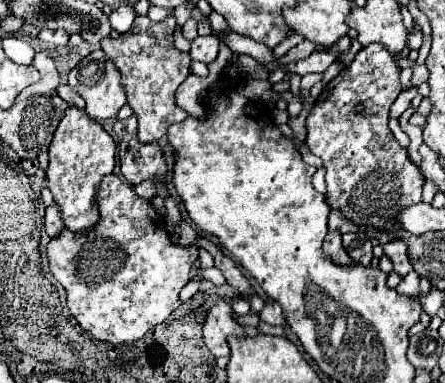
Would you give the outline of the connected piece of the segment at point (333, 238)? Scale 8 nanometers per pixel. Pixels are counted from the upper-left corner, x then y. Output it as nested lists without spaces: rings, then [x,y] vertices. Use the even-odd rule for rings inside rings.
[[[328,232],[326,238],[324,238],[324,252],[328,256],[332,256],[332,260],[340,266],[352,266],[352,258],[344,252],[344,246],[342,246],[342,234],[340,232]]]

